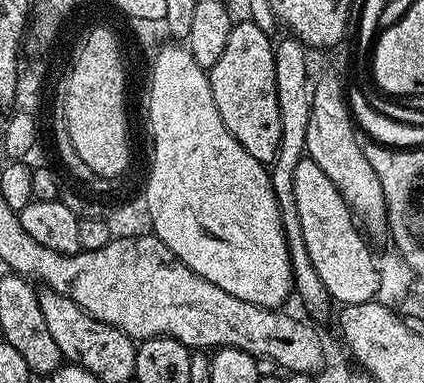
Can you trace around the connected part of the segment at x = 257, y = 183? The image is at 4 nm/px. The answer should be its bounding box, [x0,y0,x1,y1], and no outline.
[145,45,293,309]

